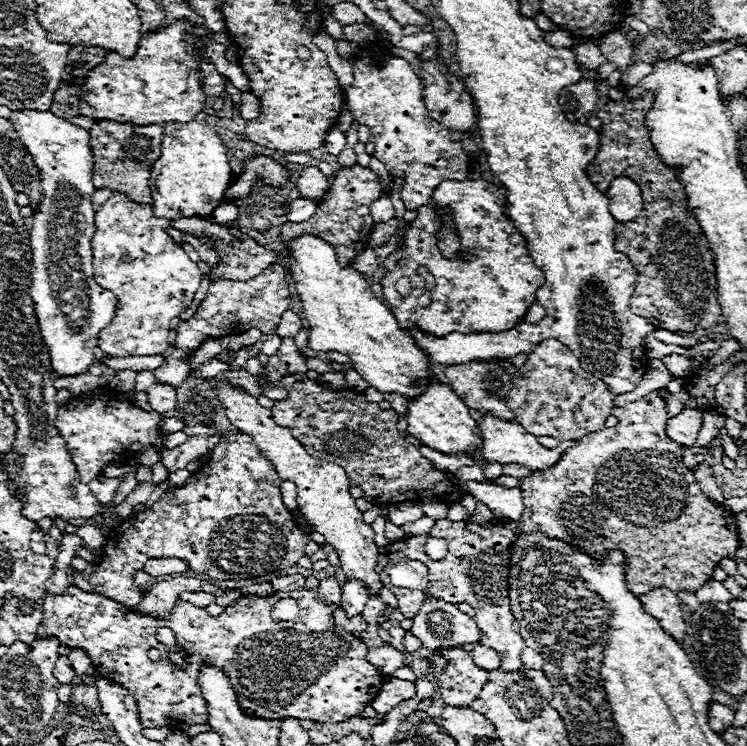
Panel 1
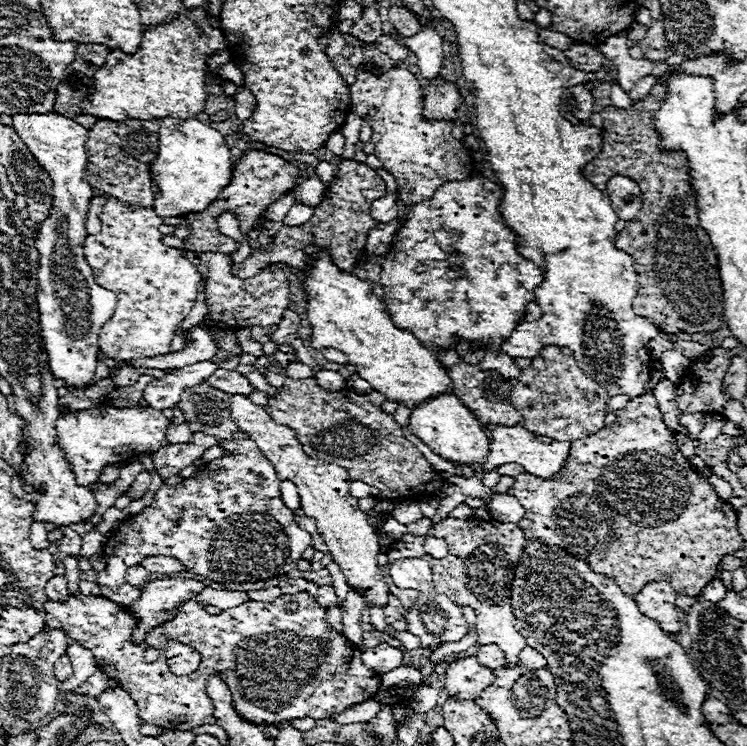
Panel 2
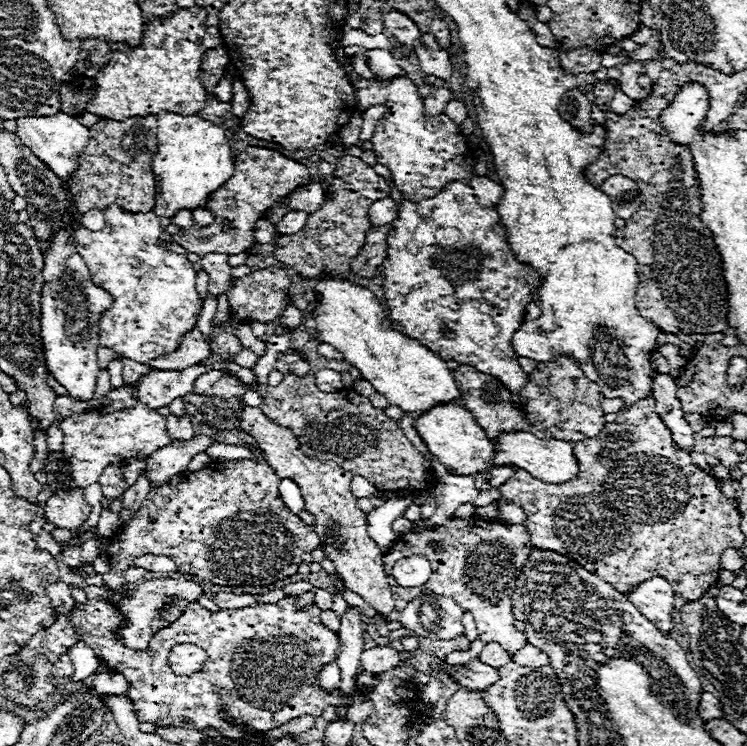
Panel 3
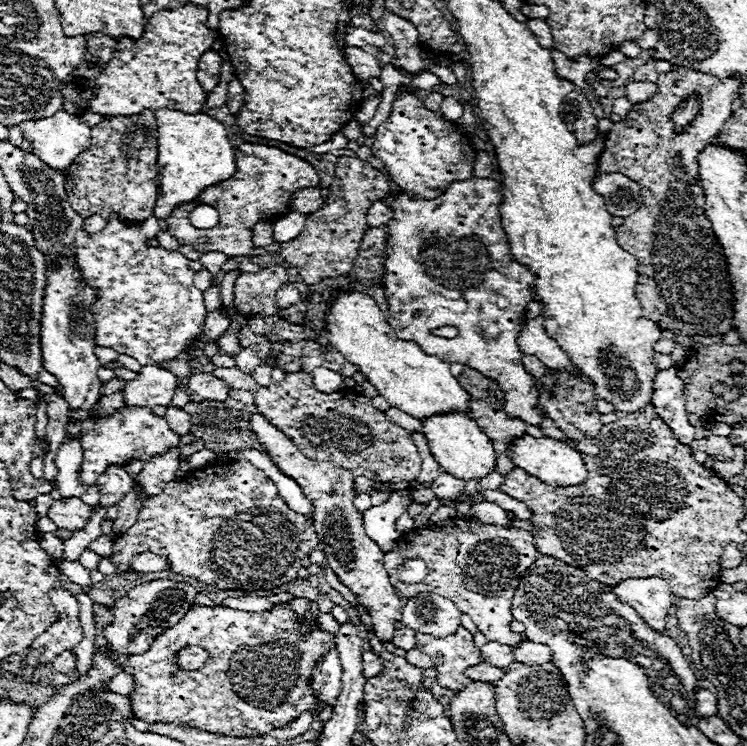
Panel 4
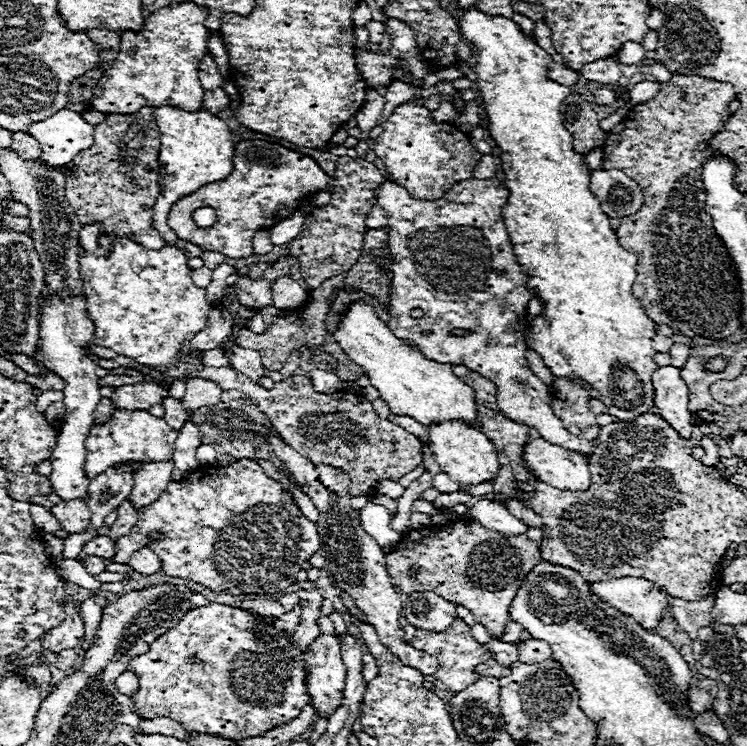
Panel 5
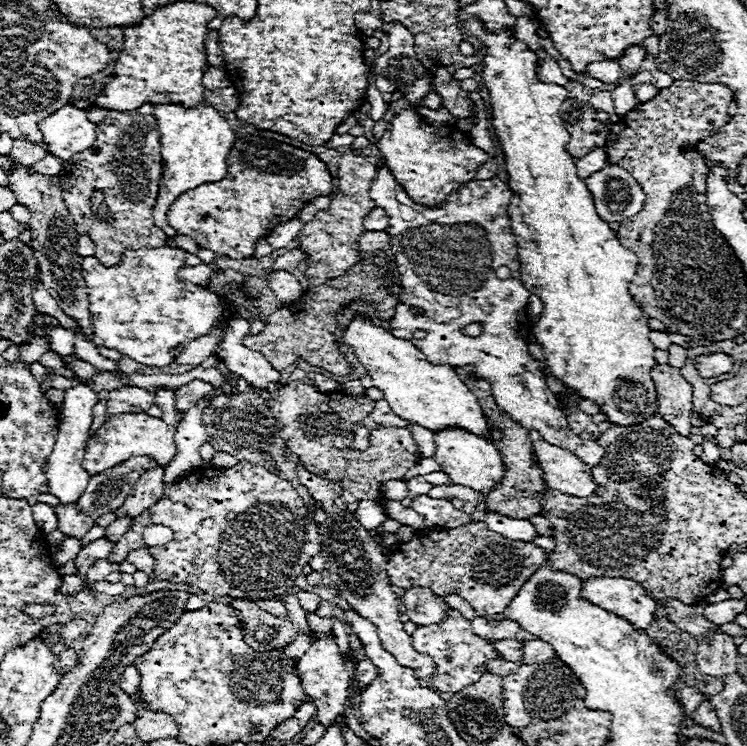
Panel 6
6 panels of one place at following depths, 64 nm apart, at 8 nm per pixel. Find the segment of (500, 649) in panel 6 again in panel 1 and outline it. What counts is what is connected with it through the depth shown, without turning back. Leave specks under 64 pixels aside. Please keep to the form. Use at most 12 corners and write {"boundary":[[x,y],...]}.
{"boundary":[[474,644],[474,664],[482,670],[500,668],[500,658],[494,650]]}

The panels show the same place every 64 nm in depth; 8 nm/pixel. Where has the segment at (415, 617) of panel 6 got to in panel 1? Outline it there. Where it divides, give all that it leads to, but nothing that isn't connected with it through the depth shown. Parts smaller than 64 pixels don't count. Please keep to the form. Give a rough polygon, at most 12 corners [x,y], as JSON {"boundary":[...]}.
{"boundary":[[426,600],[410,632],[424,648],[480,642],[476,620]]}

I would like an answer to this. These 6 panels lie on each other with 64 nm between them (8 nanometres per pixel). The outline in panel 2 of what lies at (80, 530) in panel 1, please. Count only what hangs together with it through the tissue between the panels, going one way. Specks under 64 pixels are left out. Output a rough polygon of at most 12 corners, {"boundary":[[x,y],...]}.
{"boundary":[[94,528],[82,534],[82,556],[100,554],[106,538]]}

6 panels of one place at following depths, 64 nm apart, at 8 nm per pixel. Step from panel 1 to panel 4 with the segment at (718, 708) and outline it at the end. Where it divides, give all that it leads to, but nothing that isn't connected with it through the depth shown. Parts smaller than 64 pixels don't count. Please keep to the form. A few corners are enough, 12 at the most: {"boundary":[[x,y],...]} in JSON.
{"boundary":[[698,690],[696,714],[700,718],[718,714],[712,692]]}

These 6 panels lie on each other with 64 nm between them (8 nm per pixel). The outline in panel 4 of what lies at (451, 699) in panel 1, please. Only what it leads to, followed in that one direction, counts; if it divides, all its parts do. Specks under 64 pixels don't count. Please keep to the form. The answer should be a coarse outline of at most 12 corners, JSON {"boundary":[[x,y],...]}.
{"boundary":[[488,662],[466,670],[472,682],[492,682],[504,678],[504,672]]}

